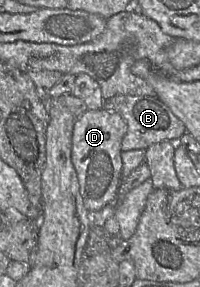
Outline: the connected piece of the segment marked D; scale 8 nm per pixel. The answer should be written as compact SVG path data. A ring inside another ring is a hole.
M105 108L85 111L75 119L72 132L71 161L77 173L79 191L85 208L90 212L114 204L122 180L121 143L127 123L116 111Z

